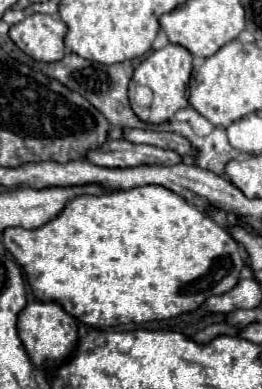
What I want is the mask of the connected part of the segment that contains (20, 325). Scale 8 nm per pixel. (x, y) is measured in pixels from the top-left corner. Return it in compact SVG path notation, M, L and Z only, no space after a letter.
M31 301L25 305L25 309L17 317L17 331L25 345L25 351L29 359L39 369L53 369L61 361L67 359L67 355L73 351L77 343L77 323L75 319L55 301Z

